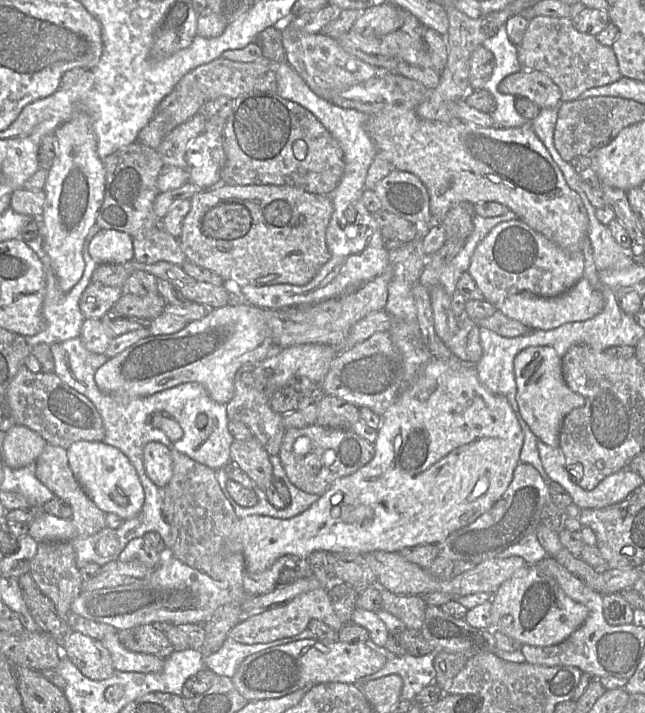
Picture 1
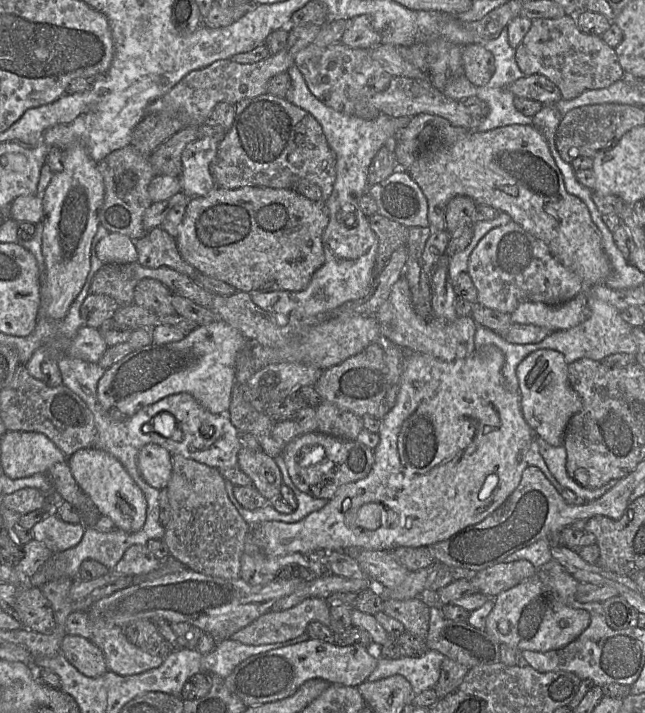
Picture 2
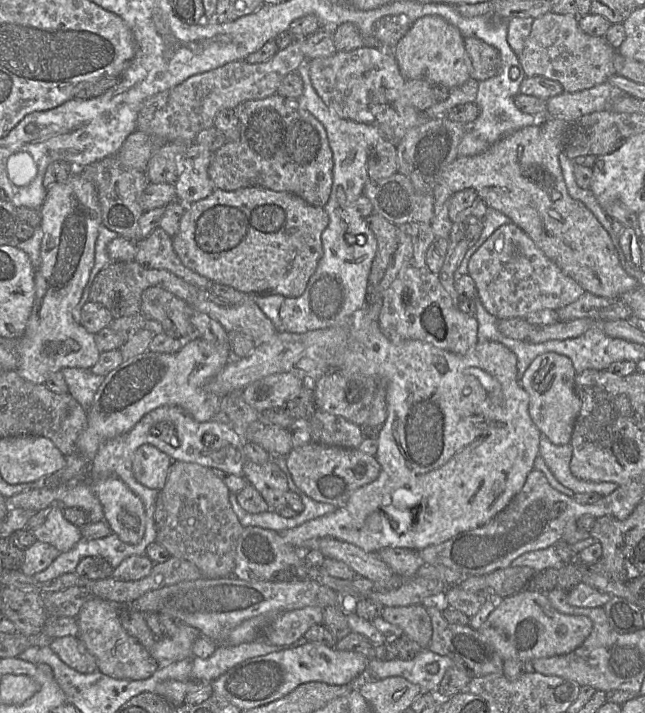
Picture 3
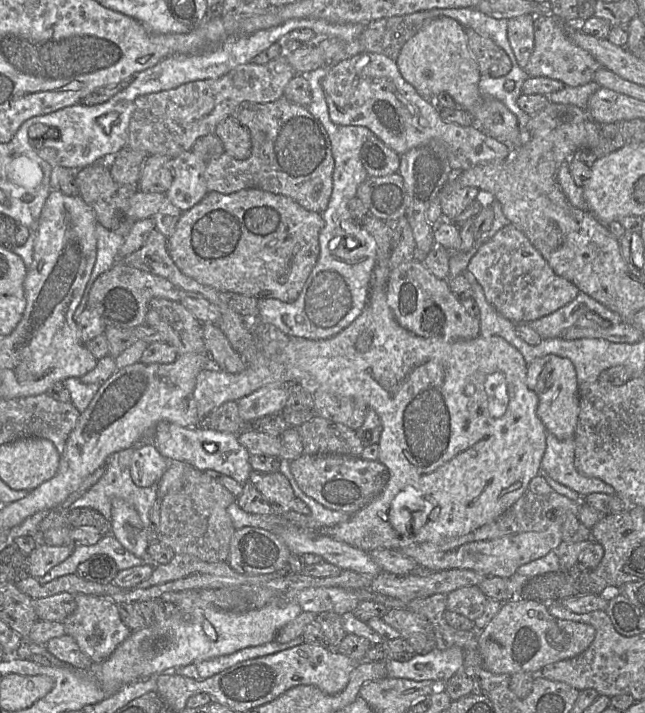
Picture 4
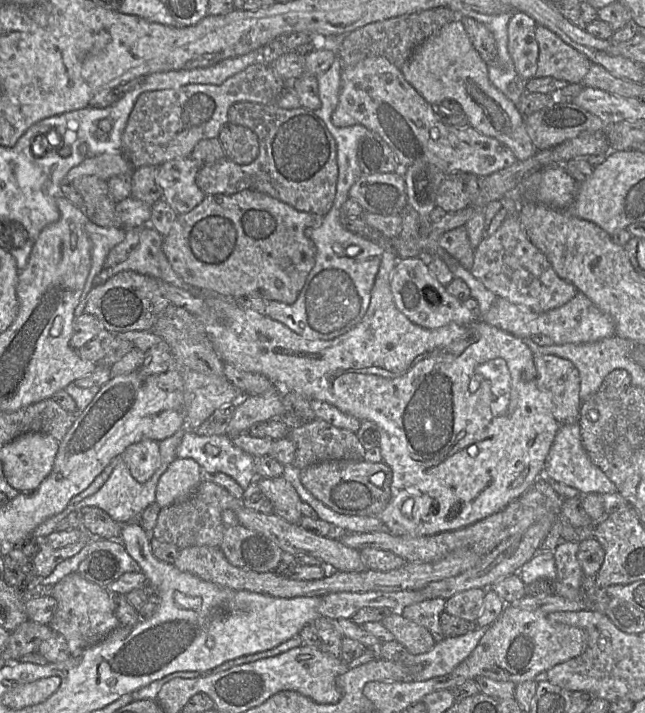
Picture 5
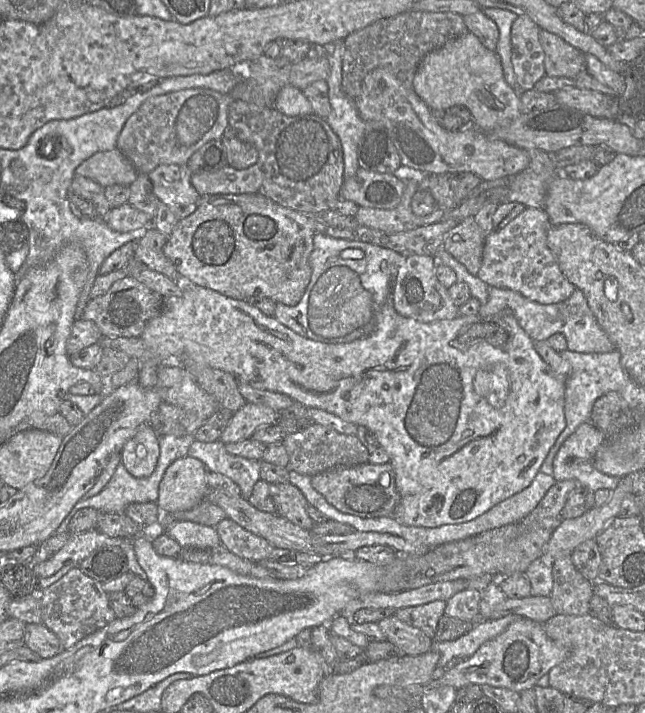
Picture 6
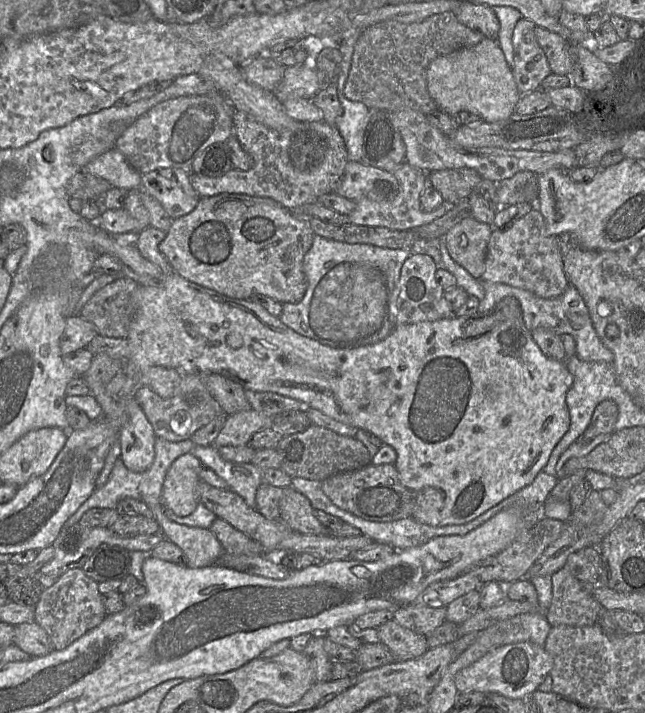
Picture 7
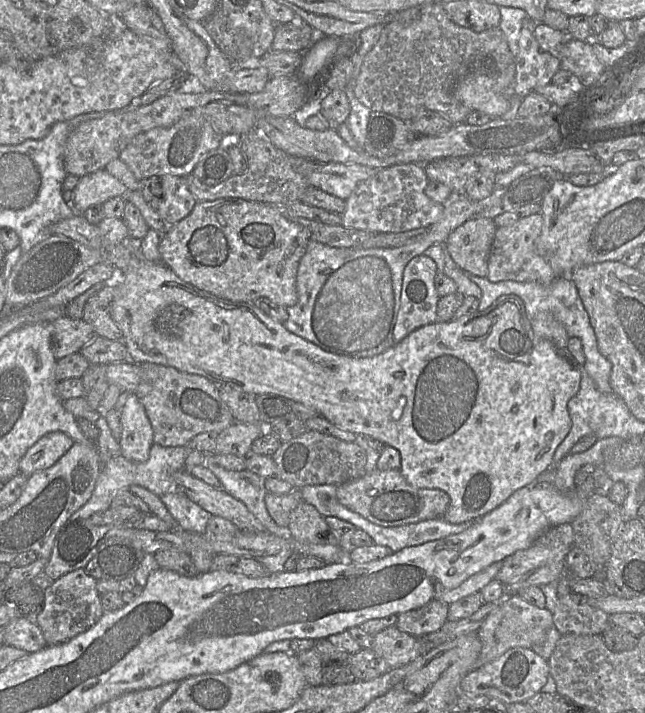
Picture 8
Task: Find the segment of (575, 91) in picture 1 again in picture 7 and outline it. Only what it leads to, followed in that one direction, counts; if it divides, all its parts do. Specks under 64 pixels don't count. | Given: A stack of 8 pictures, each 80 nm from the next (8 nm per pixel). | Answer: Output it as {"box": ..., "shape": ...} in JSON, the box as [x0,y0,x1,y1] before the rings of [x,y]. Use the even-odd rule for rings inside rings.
{"box":[535,26,574,75],"shape":[[[536,26],[535,35],[549,63],[551,72],[557,75],[570,75],[574,63],[572,43],[545,28]]]}

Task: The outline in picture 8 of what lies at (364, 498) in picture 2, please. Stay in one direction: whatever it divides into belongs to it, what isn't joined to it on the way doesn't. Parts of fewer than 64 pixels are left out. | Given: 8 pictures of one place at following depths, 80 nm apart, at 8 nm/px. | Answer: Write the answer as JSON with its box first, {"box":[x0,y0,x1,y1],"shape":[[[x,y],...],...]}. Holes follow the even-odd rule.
{"box":[111,258,580,524],"shape":[[[142,258],[136,270],[120,275],[116,281],[118,288],[111,308],[111,316],[123,333],[122,341],[126,345],[129,360],[134,363],[154,363],[174,367],[182,372],[203,376],[218,386],[237,386],[253,396],[263,394],[283,396],[314,409],[319,415],[345,431],[370,436],[385,445],[394,447],[401,457],[399,471],[410,485],[417,488],[440,489],[449,495],[450,504],[442,517],[449,523],[459,524],[479,518],[498,507],[518,489],[534,482],[552,465],[557,447],[571,429],[572,423],[567,403],[579,390],[580,366],[567,349],[559,350],[551,341],[534,335],[523,301],[515,294],[500,296],[484,311],[478,310],[458,319],[447,322],[436,321],[422,326],[379,355],[350,358],[327,352],[290,332],[283,323],[269,317],[255,303],[221,299],[184,282],[171,269],[159,262],[148,262]]]}

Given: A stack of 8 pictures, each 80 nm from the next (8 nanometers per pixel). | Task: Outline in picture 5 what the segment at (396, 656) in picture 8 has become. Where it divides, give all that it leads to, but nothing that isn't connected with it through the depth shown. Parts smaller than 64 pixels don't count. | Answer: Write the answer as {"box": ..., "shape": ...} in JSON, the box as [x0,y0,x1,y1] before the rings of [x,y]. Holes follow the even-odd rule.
{"box":[381,611,436,655],"shape":[[[393,611],[381,623],[412,655],[427,653],[435,646],[436,642],[429,630],[404,618],[400,611]]]}

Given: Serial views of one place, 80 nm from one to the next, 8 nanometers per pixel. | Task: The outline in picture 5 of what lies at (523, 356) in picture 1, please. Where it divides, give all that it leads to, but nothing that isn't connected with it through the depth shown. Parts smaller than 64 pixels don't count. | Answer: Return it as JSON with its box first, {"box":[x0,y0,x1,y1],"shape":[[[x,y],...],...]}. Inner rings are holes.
{"box":[535,354,581,424],"shape":[[[535,354],[537,385],[547,391],[553,402],[553,416],[561,424],[578,422],[581,400],[577,368],[565,358]]]}

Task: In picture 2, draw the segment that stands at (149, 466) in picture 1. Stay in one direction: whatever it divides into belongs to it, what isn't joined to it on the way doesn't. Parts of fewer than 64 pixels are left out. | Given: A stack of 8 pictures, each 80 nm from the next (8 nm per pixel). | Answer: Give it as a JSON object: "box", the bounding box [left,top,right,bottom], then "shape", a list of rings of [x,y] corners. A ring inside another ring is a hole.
{"box":[138,444,172,489],"shape":[[[146,444],[138,454],[138,469],[147,484],[166,489],[172,476],[172,454],[157,444]]]}

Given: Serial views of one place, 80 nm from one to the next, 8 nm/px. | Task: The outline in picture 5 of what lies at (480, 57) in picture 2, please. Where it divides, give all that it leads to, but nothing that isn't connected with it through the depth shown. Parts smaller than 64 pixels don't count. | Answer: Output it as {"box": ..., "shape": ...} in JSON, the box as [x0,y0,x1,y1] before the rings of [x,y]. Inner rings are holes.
{"box":[461,18,502,69],"shape":[[[473,18],[461,19],[464,28],[474,48],[484,62],[502,69],[502,62],[498,58],[498,50],[493,33],[482,23]]]}

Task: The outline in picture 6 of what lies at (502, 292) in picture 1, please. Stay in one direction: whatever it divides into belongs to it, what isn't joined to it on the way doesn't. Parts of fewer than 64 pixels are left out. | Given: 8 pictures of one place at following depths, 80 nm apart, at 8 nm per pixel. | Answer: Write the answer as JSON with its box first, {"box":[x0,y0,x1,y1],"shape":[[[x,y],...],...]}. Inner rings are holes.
{"box":[477,207,576,304],"shape":[[[526,207],[504,228],[486,237],[477,277],[489,286],[518,292],[539,304],[554,304],[569,298],[576,288],[563,275],[547,245],[550,226],[545,210]]]}

